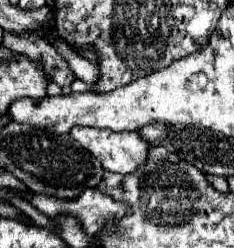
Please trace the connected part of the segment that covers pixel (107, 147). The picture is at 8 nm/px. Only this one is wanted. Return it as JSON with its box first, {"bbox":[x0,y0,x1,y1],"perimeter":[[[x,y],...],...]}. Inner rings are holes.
{"bbox":[70,126,148,174],"perimeter":[[[74,126],[70,134],[108,172],[132,174],[148,160],[148,142],[144,142],[138,132],[114,132]]]}

